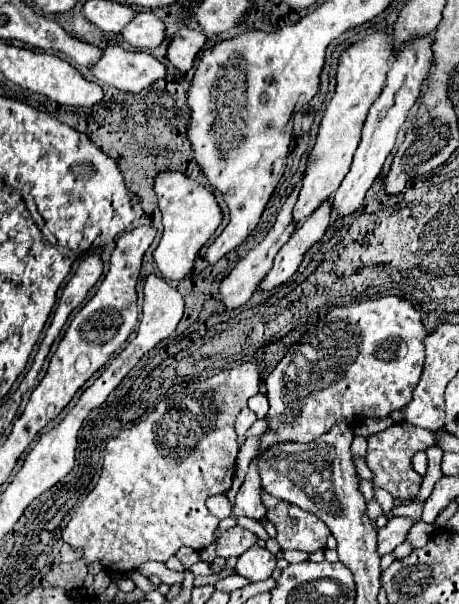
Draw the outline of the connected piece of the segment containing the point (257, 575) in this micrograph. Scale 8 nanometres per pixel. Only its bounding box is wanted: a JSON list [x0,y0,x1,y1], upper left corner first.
[237,545,275,581]

